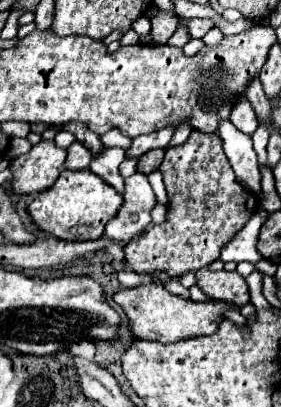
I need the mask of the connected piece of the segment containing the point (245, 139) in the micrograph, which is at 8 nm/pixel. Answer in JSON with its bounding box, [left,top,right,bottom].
[218,120,260,194]

